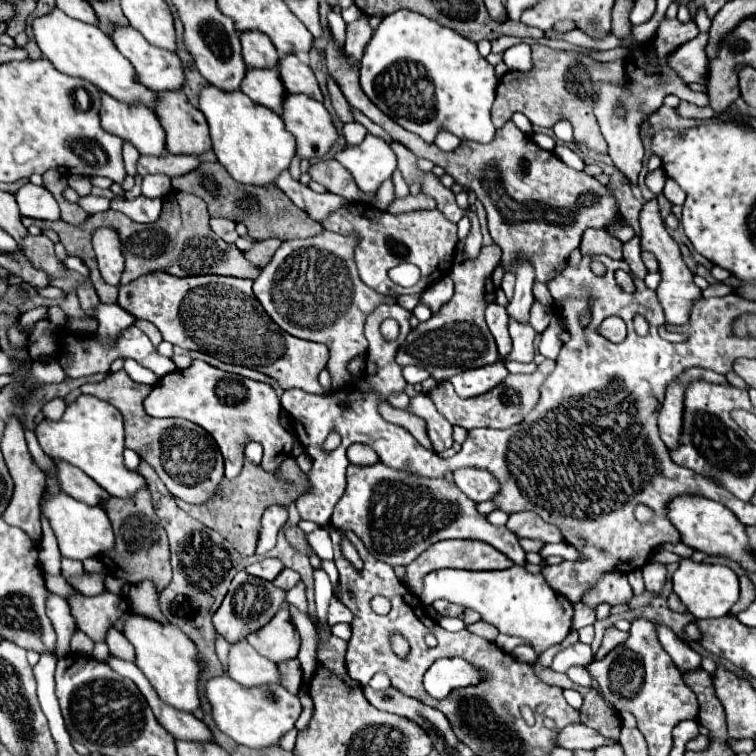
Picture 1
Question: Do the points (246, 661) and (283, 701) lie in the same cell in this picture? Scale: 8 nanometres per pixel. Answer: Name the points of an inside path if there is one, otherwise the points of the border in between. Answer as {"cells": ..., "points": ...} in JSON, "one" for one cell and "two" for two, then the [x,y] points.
{"cells":"two","points":[[226,673],[228,674],[228,677],[231,677],[232,679],[234,679],[234,681],[237,681],[239,684],[245,686],[260,686],[280,683]]}

